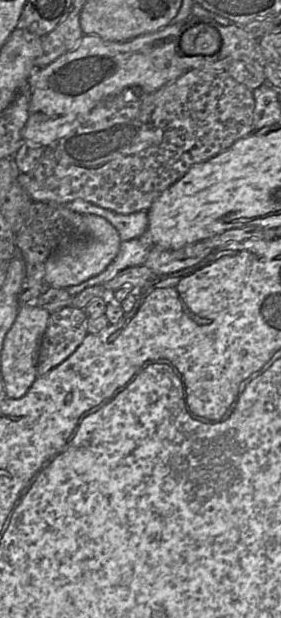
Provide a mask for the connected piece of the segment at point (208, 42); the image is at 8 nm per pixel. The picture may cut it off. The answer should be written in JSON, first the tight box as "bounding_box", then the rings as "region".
{"bounding_box":[180,23,221,55],"region":[[[197,23],[183,32],[180,49],[187,55],[212,55],[221,47],[221,36],[216,28],[207,23]]]}

